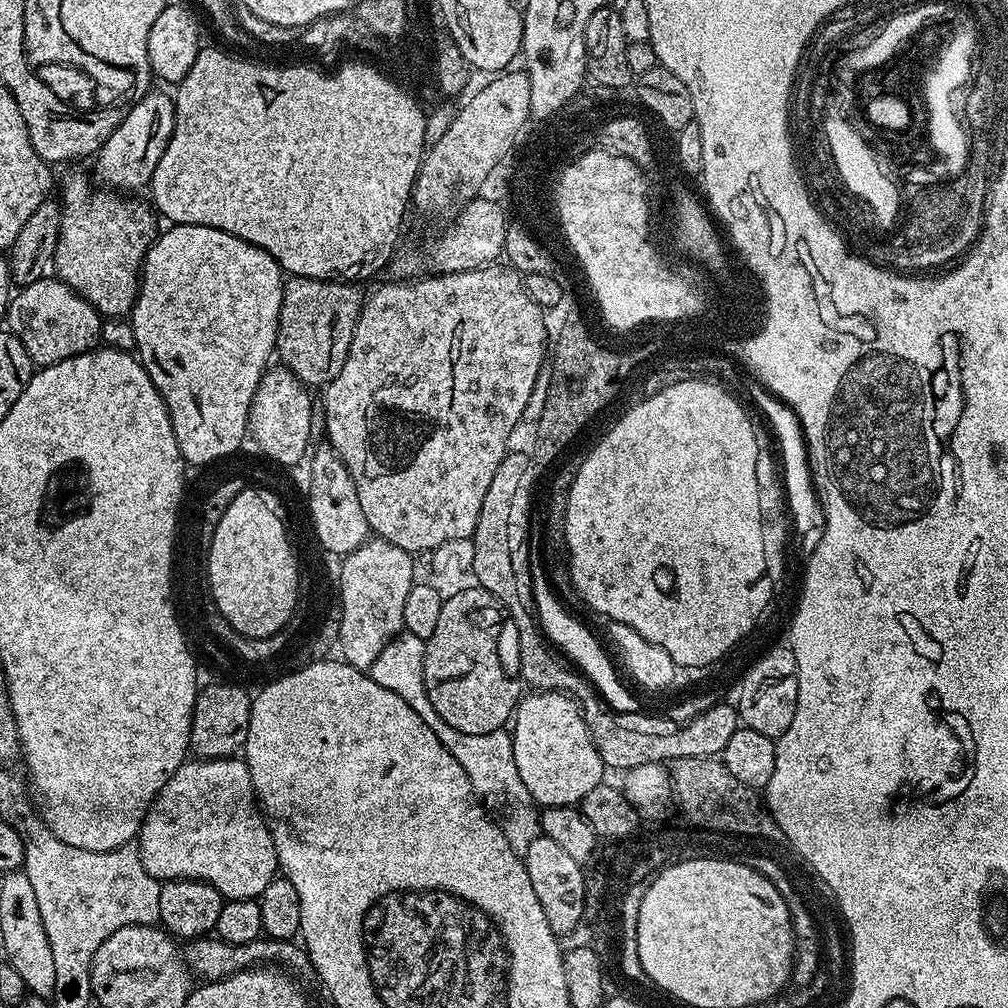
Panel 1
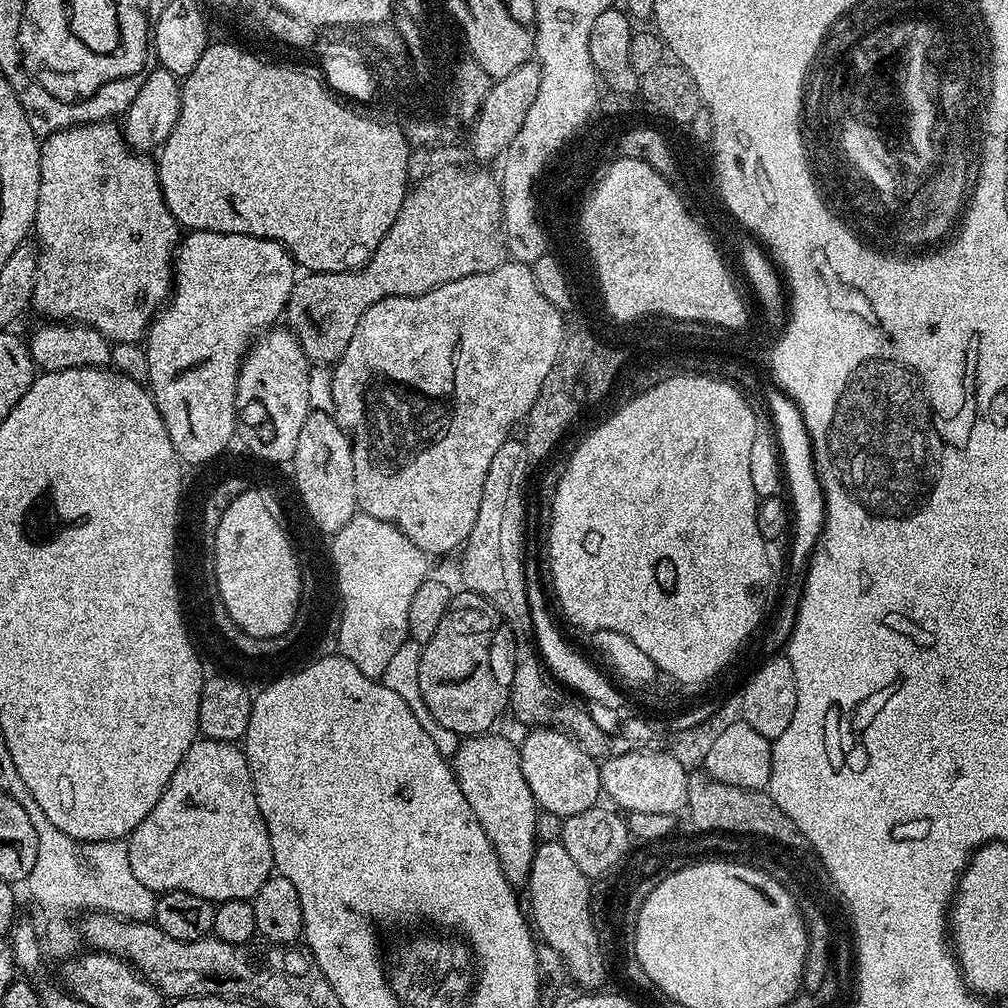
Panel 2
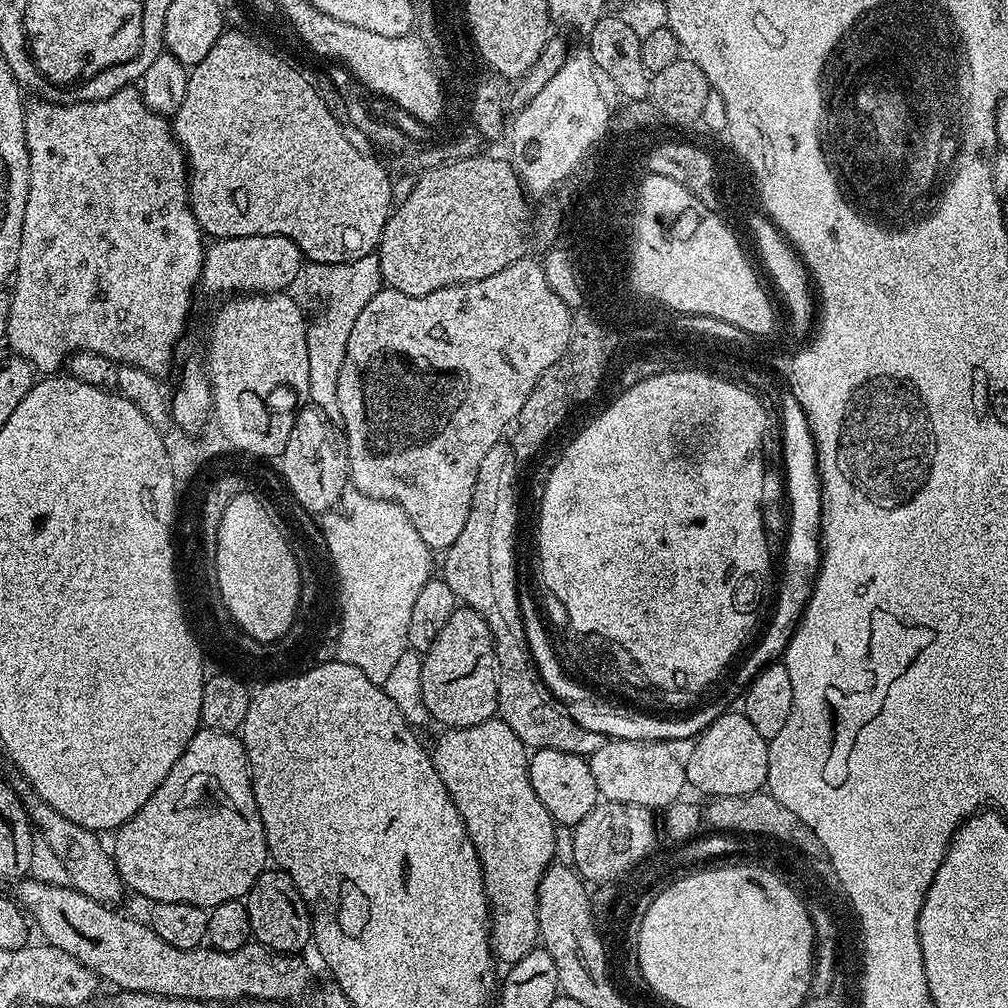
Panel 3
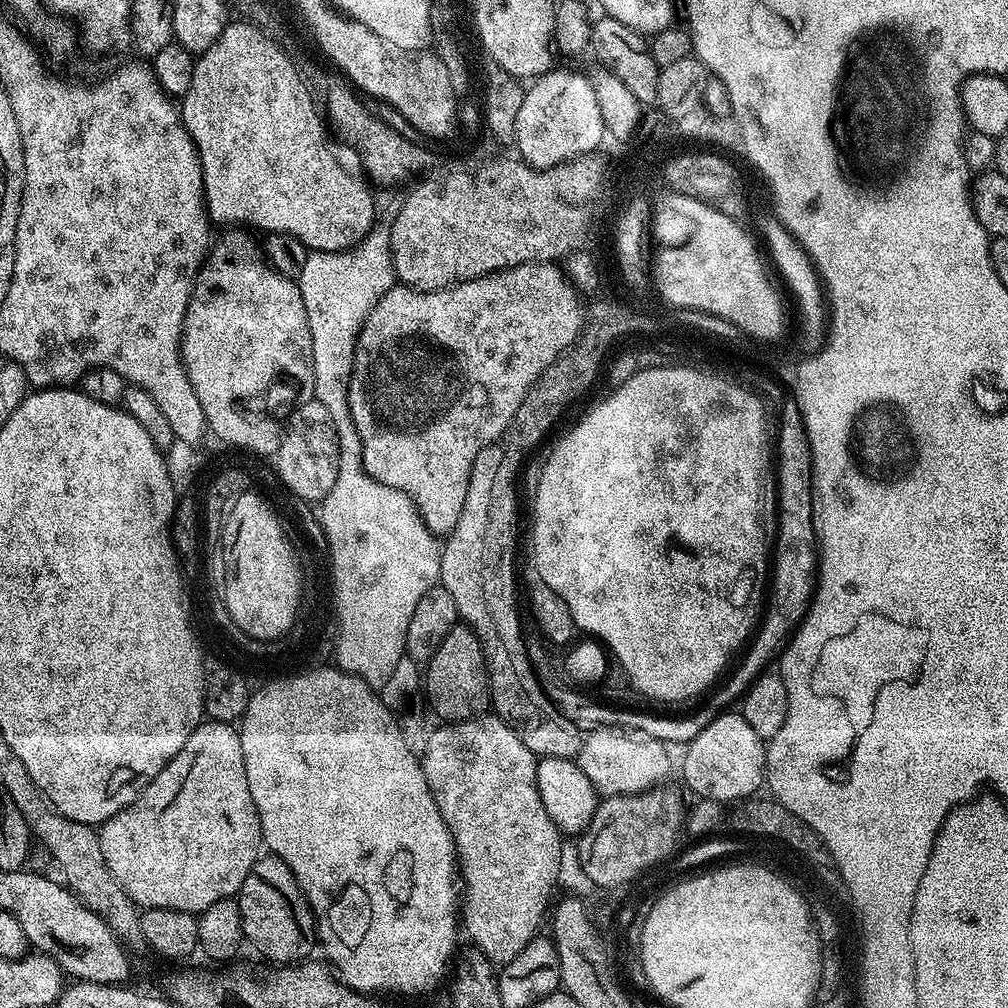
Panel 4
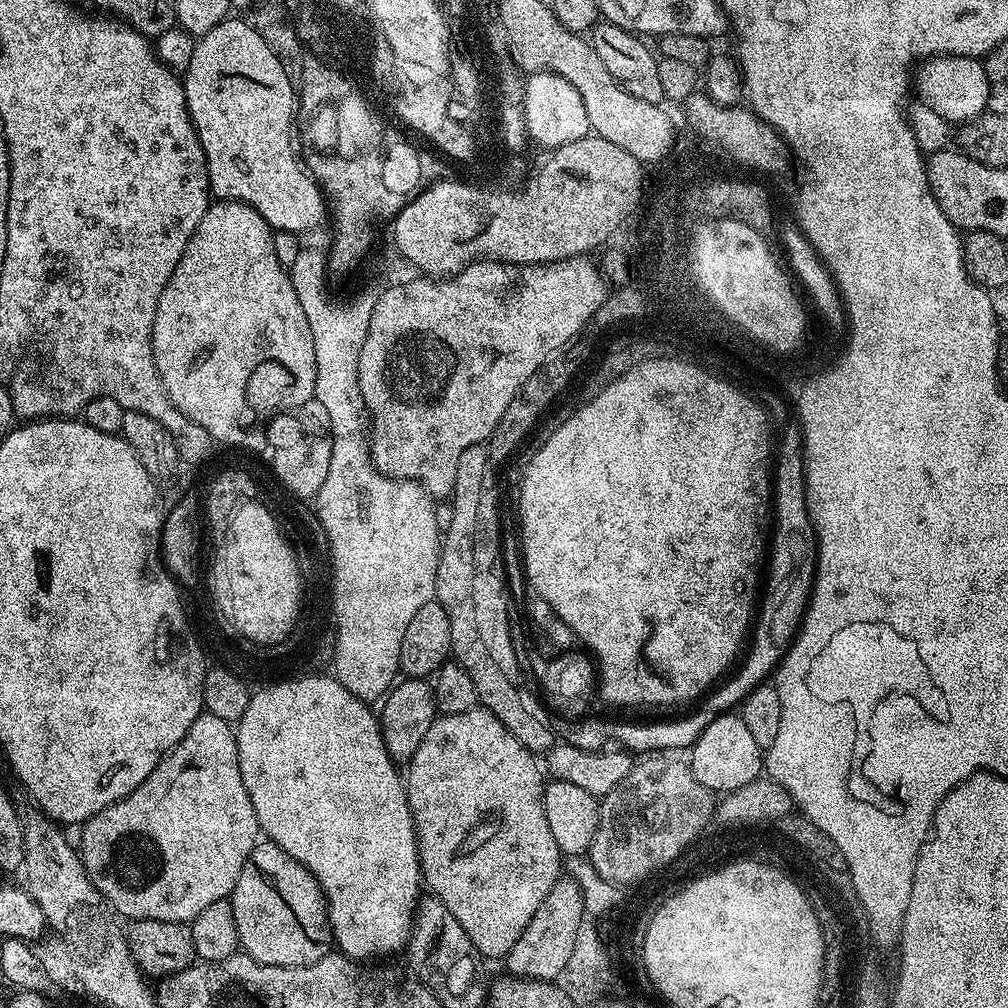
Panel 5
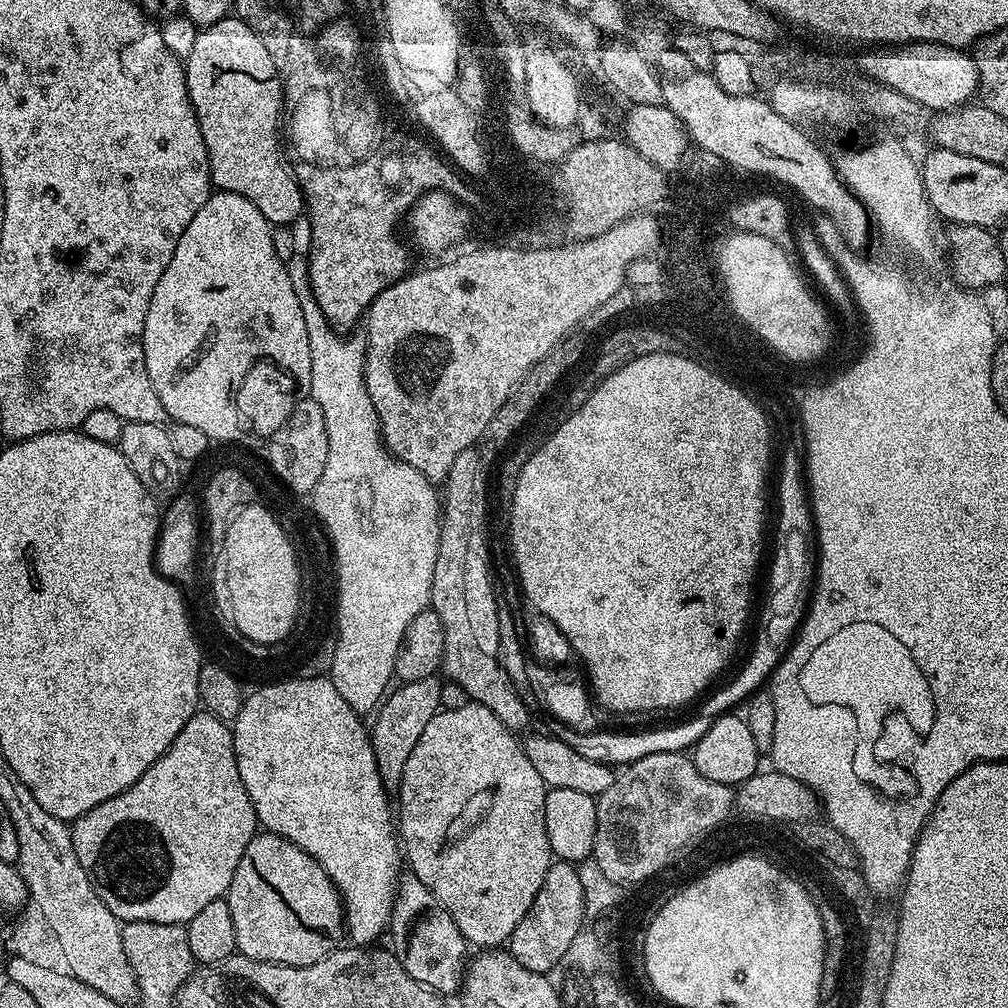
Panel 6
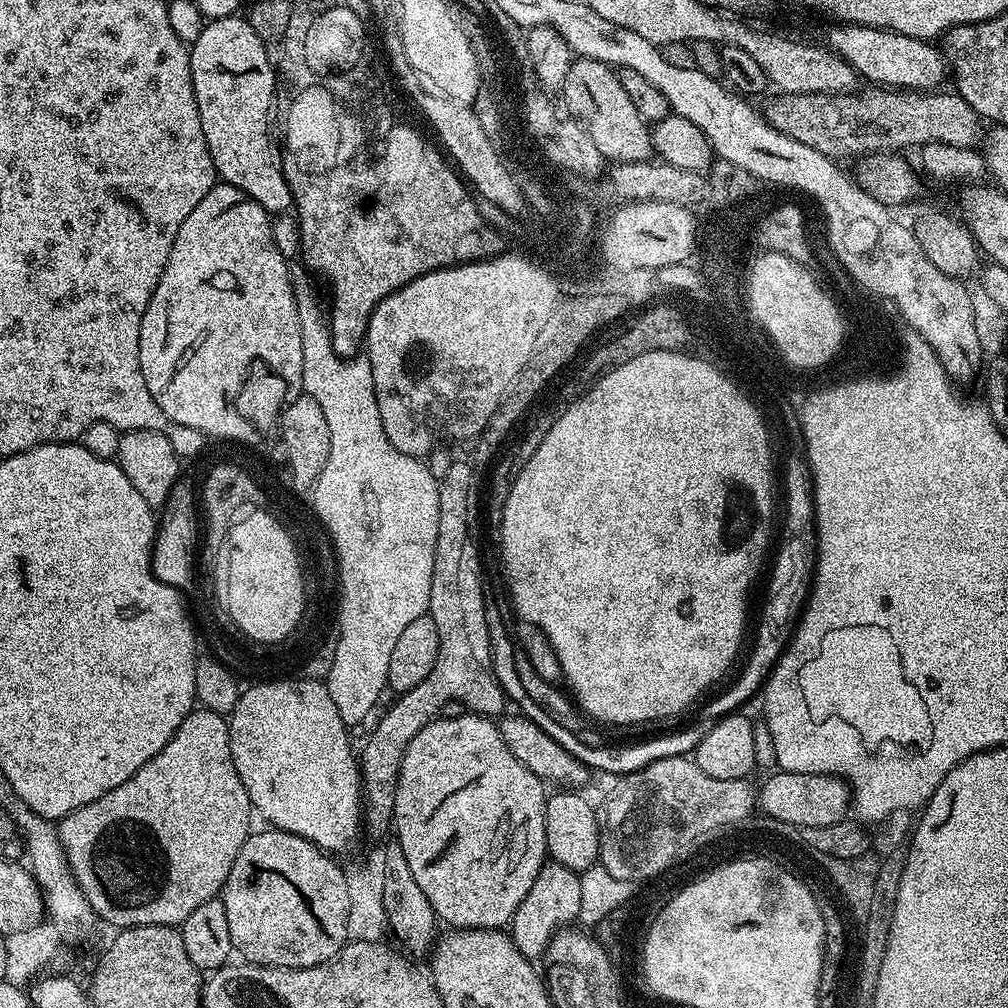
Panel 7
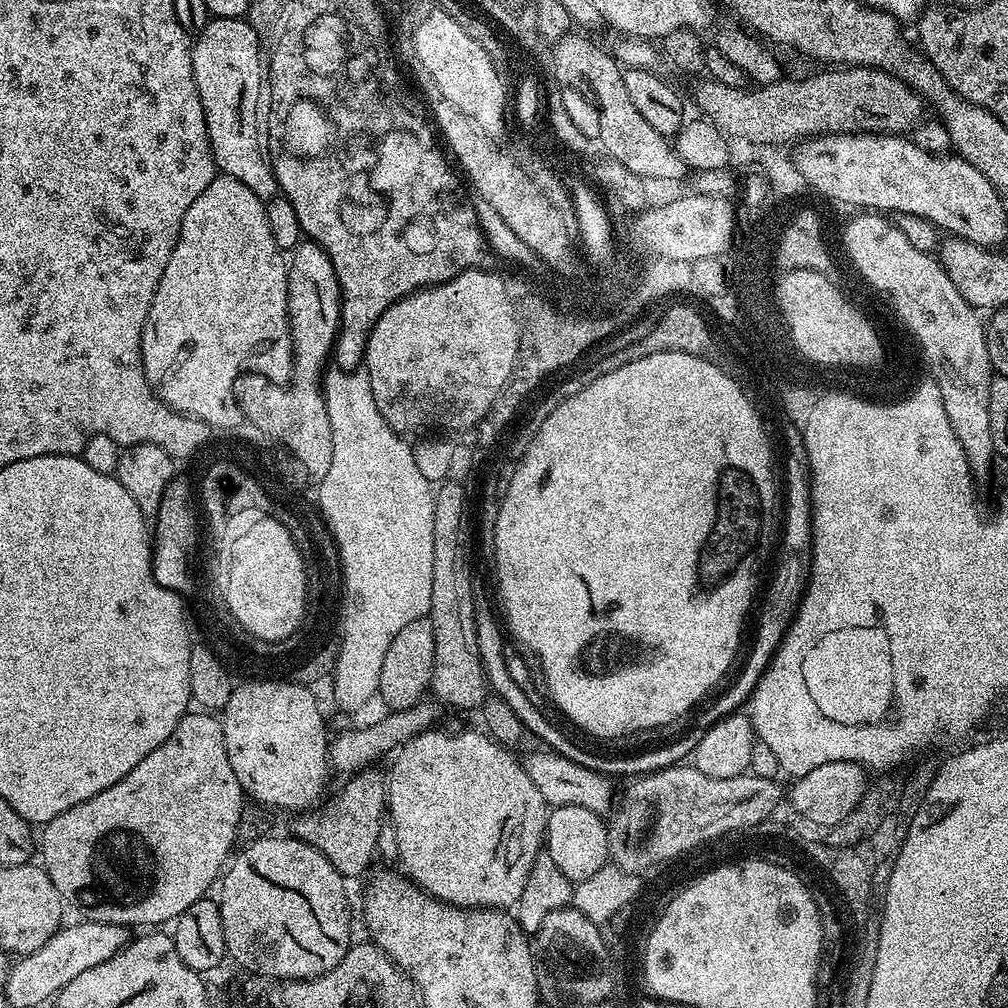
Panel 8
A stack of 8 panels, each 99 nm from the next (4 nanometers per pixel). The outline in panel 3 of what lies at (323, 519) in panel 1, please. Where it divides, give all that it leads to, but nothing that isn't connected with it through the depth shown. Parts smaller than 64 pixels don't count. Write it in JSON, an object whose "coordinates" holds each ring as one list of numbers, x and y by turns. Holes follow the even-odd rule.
{"coordinates":[[315,406,301,408,295,425,296,431,285,457,285,472,296,490,293,496,307,512,331,512,350,484,348,441,337,421]]}

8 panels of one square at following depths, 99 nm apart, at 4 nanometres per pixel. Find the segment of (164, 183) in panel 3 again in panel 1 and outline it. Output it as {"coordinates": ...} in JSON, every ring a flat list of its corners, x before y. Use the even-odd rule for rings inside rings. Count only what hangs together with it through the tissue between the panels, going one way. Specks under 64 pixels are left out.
{"coordinates":[[72,176,58,193,60,233,54,272,62,283,86,298,101,317,124,318,131,313,140,292,144,259,158,235,158,216,135,195,92,188,93,181,89,180]]}

